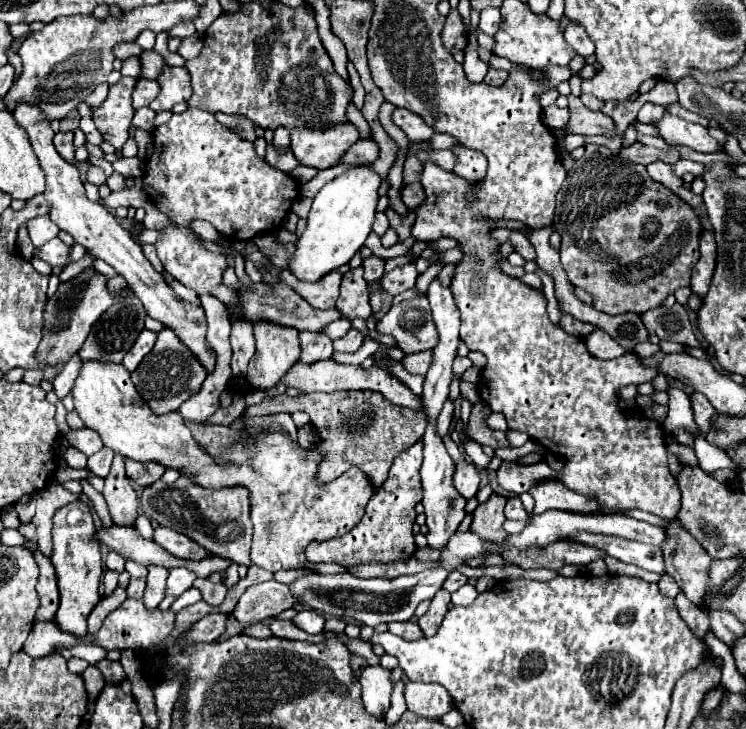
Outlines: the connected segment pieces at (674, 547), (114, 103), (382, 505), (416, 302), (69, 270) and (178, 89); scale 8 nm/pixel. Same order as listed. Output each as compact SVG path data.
M674 520L668 528L668 544L664 544L664 560L666 560L666 574L670 574L686 598L704 608L704 596L708 588L708 572L712 556Z
M120 78L110 86L108 98L100 108L94 108L94 124L102 138L110 142L116 150L122 150L128 140L128 128L134 116L132 92L136 88L136 78Z
M422 438L396 456L386 482L374 492L370 498L362 520L356 528L340 538L324 540L324 542L310 542L306 548L306 558L312 564L320 562L336 562L340 566L356 566L356 564L374 564L374 562L398 562L410 560L416 552L412 524L416 520L414 506L422 500L422 486L420 486L420 464L422 464Z
M426 298L404 300L392 306L376 324L376 332L392 336L406 354L434 350L440 338Z
M88 256L88 258L84 258L84 260L80 260L80 262L72 262L72 264L68 264L68 266L64 266L62 268L62 272L60 272L60 282L68 282L70 278L74 278L78 272L82 272L84 268L88 268L88 266L92 266L92 256Z
M166 68L162 76L158 78L160 82L160 94L158 98L150 104L152 110L172 110L174 104L186 102L192 96L192 86L190 86L190 74L186 68Z

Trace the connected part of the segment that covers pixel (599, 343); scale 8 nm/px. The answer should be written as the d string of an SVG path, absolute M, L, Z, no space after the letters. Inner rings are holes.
M600 328L590 332L584 338L584 342L586 342L588 352L592 352L592 356L596 356L596 358L616 358L616 356L622 356L626 352L616 342L612 344L612 338Z

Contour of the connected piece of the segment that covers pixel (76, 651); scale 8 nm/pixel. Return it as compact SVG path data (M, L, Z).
M78 644L76 648L64 650L64 652L60 652L60 654L62 654L66 660L68 660L70 656L76 656L76 658L84 658L84 660L88 660L90 664L96 664L98 660L106 658L106 650L100 648L100 646L94 646L94 644Z

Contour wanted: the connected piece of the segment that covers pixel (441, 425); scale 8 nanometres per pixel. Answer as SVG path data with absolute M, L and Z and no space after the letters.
M446 400L442 412L438 414L438 420L436 420L436 432L440 438L444 438L450 430L450 424L452 424L452 412L454 412L454 406L450 400Z

